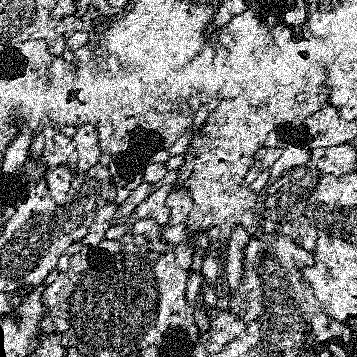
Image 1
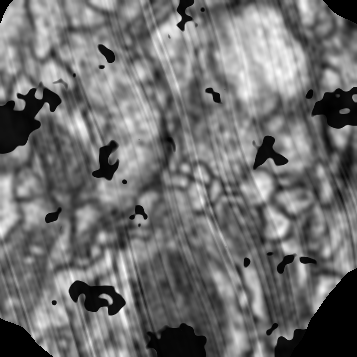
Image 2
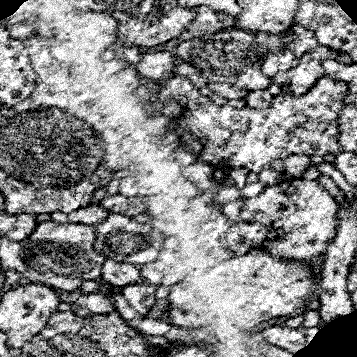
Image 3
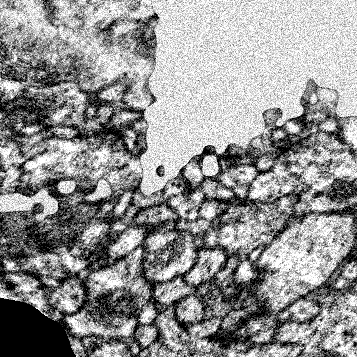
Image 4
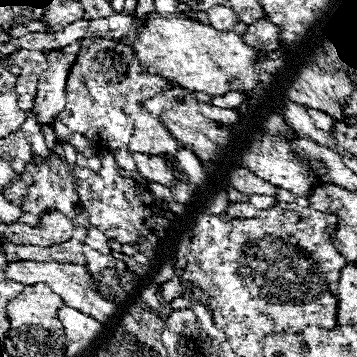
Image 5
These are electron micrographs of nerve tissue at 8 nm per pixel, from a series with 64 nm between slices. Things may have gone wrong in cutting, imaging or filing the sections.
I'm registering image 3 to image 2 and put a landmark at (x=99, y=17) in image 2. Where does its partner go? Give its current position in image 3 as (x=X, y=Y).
(x=354, y=142)

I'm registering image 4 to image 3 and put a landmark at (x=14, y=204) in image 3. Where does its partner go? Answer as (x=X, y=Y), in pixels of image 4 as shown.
(x=48, y=279)

